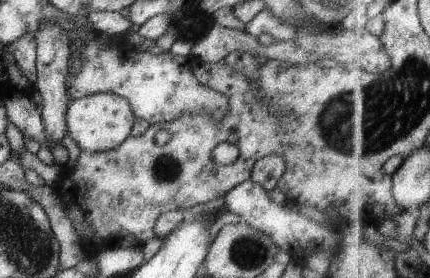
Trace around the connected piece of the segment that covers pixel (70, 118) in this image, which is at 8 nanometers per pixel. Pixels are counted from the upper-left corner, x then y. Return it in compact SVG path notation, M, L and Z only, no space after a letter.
M98 93L74 99L66 112L68 132L81 150L106 152L115 149L131 135L134 113L130 102L114 93Z

